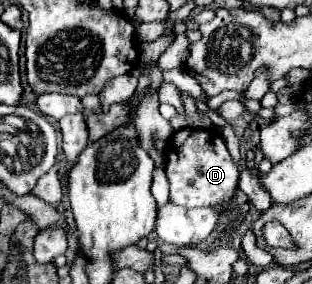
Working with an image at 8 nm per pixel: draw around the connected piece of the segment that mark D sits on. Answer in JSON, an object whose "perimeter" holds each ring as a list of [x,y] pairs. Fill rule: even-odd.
{"perimeter":[[[182,129],[166,145],[166,177],[170,183],[170,203],[194,209],[194,207],[218,207],[230,203],[238,187],[240,171],[230,157],[220,133],[206,129]]]}

